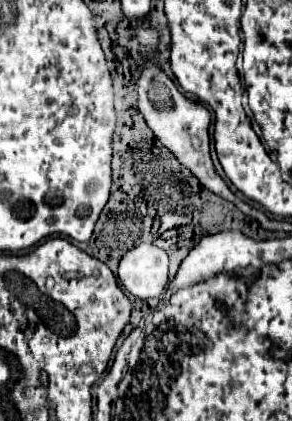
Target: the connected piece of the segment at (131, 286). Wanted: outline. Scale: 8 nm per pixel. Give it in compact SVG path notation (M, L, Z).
M138 244L122 256L118 276L136 298L158 298L168 284L168 254L154 244Z

